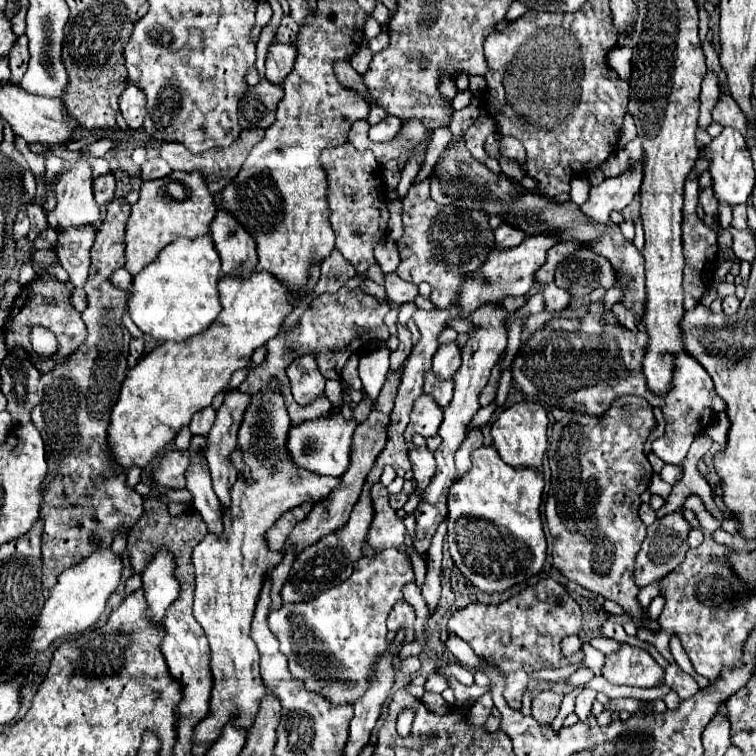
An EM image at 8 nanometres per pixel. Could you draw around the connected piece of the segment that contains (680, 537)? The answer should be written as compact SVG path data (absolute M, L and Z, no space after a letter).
M674 510L666 516L662 516L658 522L648 526L648 534L646 534L646 540L644 540L638 556L636 556L636 570L634 570L634 582L640 588L652 584L654 580L664 578L666 574L670 574L674 568L678 568L684 562L684 556L690 548L688 532L690 532L690 524L684 520L680 510Z

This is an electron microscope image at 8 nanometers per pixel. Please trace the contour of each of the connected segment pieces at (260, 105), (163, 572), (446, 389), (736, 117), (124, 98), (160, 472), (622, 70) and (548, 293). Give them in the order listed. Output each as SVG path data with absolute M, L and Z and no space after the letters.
M260 80L256 86L248 88L240 102L240 126L250 128L270 128L274 124L276 104L280 102L284 90L278 84Z
M158 550L142 572L142 584L148 600L148 620L162 622L170 604L178 598L178 578L174 578L174 554Z
M428 370L426 378L424 378L424 392L430 394L438 402L438 406L446 408L450 404L452 392L454 392L454 382L452 380L438 380L434 376L434 372Z
M726 90L720 92L716 106L712 108L712 120L718 122L720 126L732 126L746 136L746 124L748 122L744 118L742 110L738 108L738 104L732 100L732 96Z
M126 86L120 96L120 112L130 130L140 130L146 118L146 96L136 86Z
M166 452L166 456L160 462L160 468L154 472L154 480L158 486L166 488L184 488L184 472L188 466L188 452Z
M618 46L618 50L614 50L614 54L608 54L608 64L612 66L614 72L620 74L622 80L630 78L630 60L632 60L632 50L628 46Z
M550 282L550 284L544 288L544 310L546 310L546 312L558 314L558 312L562 312L562 310L568 306L570 300L572 300L572 296L566 294L566 290L556 288L554 282Z

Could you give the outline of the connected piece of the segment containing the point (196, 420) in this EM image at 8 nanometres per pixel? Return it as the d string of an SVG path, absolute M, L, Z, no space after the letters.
M210 406L200 410L200 412L196 412L192 422L190 422L190 432L194 436L208 436L208 432L210 432L210 428L214 424L214 418L216 418L216 412Z

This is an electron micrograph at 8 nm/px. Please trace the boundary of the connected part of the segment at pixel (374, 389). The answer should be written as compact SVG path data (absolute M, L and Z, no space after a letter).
M378 346L360 356L360 366L358 366L360 380L364 384L364 390L372 398L380 394L380 388L386 382L388 366L390 366L390 350L386 346Z

